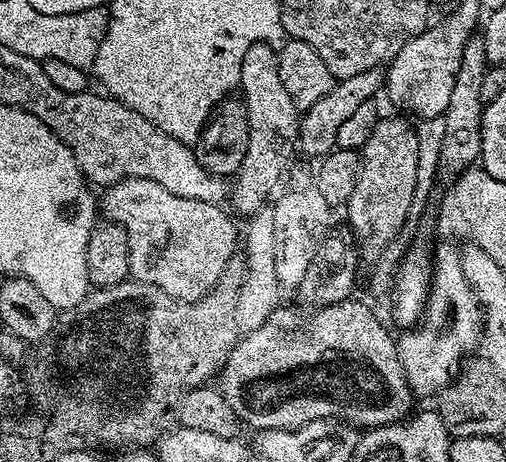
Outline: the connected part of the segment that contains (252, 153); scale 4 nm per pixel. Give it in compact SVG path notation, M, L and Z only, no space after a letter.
M271 66L259 72L257 77L259 91L247 89L241 94L249 115L249 148L245 151L245 160L241 162L238 173L233 177L234 212L244 215L257 212L268 200L267 196L279 185L279 176L290 167L291 156L296 156L299 144L301 110L285 91L281 75Z

